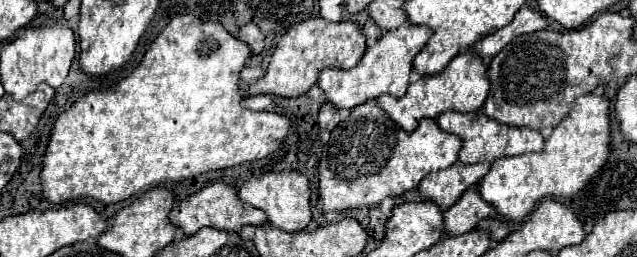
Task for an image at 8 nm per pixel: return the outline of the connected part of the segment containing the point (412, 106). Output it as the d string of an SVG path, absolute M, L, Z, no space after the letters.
M461 53L457 55L451 65L439 75L423 75L415 83L409 85L407 95L397 99L391 95L381 95L377 103L381 109L389 113L393 121L397 121L405 131L415 131L423 117L439 117L445 111L461 111L461 113L475 113L483 107L485 97L489 95L489 77L487 65L477 53Z

